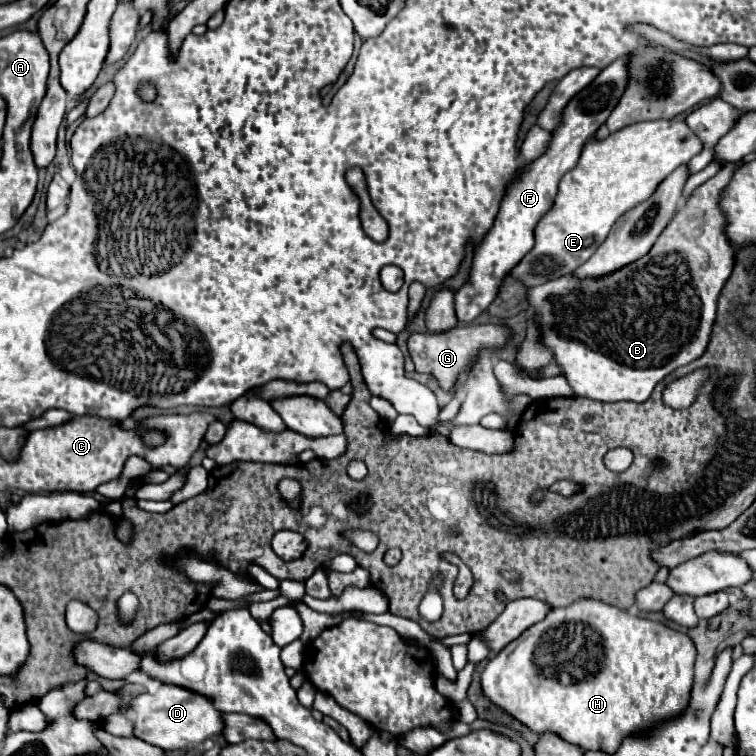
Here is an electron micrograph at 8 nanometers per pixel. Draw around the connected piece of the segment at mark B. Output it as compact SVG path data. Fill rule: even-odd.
M744 162L726 164L716 176L694 190L686 206L676 212L652 250L638 262L618 270L618 274L610 274L602 280L576 280L568 274L566 278L534 286L530 290L530 304L536 320L530 314L528 334L518 348L516 362L536 378L534 374L544 366L550 366L556 358L556 364L564 368L564 376L576 396L588 396L600 402L644 402L650 398L654 386L670 372L700 358L706 352L716 322L720 290L730 278L734 264L734 248L726 236L726 216L720 208L720 196L742 164Z

